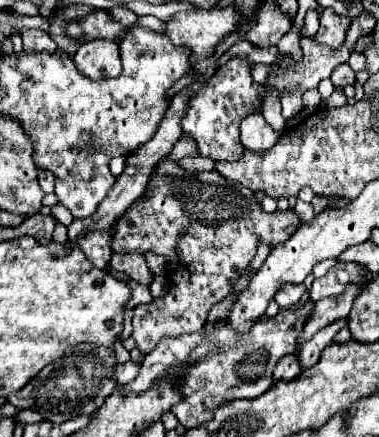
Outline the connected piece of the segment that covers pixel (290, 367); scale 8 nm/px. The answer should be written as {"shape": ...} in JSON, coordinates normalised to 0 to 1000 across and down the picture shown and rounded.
{"shape":[[[768,808],[768,812],[752,812],[736,822],[726,849],[720,849],[720,867],[726,872],[768,872],[778,863],[789,863],[794,854],[794,835],[789,835],[789,817],[784,808]]]}

